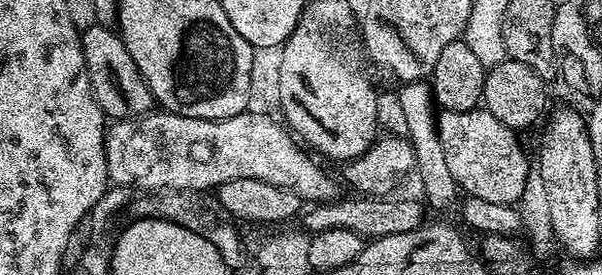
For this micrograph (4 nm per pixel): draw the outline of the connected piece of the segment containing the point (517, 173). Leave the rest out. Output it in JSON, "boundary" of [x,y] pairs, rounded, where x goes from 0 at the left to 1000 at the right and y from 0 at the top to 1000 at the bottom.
{"boundary":[[[804,393],[776,407],[733,400],[726,415],[726,505],[736,524],[743,625],[749,625],[761,680],[781,720],[844,749],[864,738],[879,676],[879,575],[859,502],[860,476],[829,451]]]}

